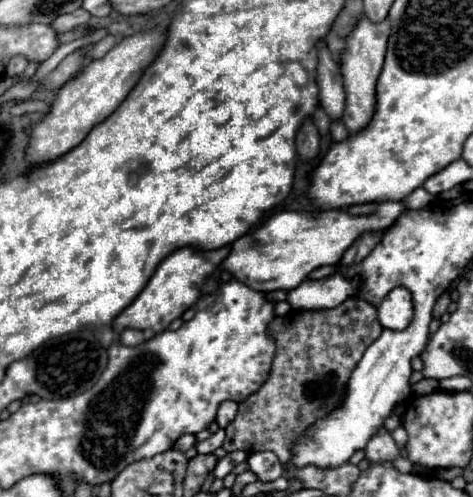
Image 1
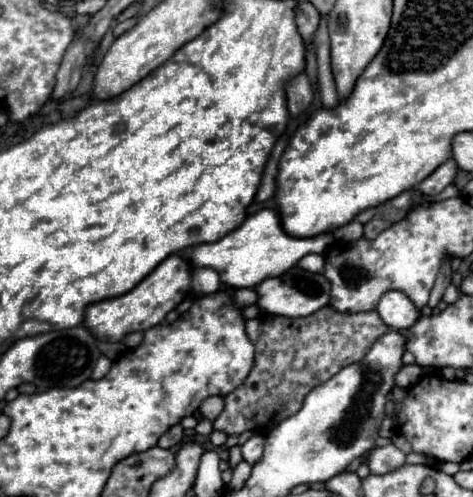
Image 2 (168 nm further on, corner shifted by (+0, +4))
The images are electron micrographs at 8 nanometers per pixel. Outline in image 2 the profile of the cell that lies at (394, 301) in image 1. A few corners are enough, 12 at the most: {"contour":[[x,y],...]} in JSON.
{"contour":[[387,291],[377,313],[389,329],[407,329],[419,319],[413,301]]}

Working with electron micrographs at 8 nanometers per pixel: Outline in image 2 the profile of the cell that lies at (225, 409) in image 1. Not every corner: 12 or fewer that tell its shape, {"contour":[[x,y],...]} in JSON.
{"contour":[[207,397],[199,411],[215,421],[223,411],[223,397]]}

